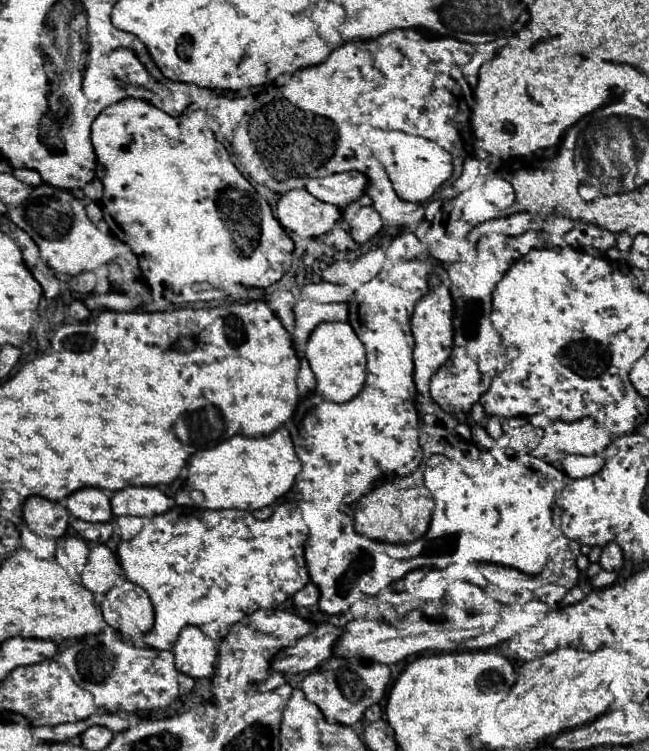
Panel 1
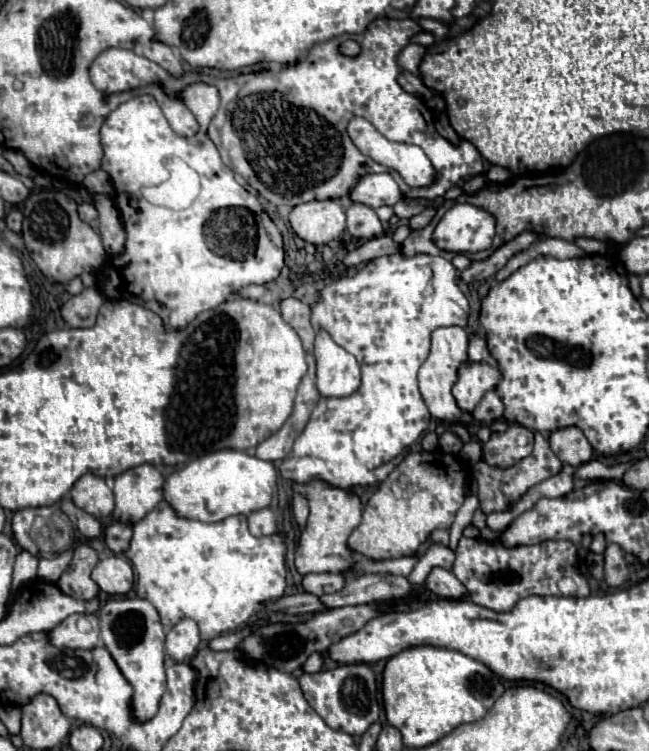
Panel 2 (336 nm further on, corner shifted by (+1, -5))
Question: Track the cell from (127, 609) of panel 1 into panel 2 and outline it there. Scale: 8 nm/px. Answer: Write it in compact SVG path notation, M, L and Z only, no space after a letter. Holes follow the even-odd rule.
M116 597L100 609L100 637L116 661L120 673L132 685L134 695L130 701L132 719L146 723L158 713L158 703L166 691L164 673L164 627L156 607L140 597ZM134 635L134 637L132 637ZM134 639L134 641L132 641Z

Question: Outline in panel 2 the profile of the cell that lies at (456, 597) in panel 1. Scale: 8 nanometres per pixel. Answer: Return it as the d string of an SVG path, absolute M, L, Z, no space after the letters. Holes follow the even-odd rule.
M434 567L426 577L426 589L430 589L436 596L446 599L460 599L466 595L466 587L454 579L454 573L442 567Z

